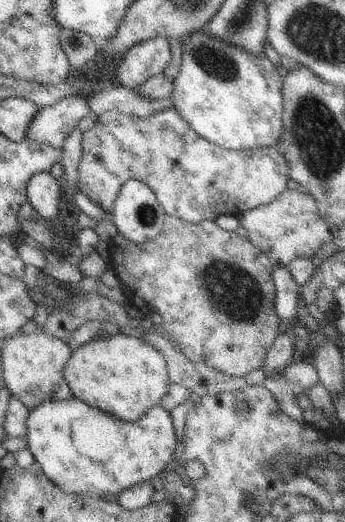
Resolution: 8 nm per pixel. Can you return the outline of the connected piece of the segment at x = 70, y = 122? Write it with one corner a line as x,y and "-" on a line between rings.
69,95
36,114
30,124
27,139
62,149
66,138
90,112
84,95

